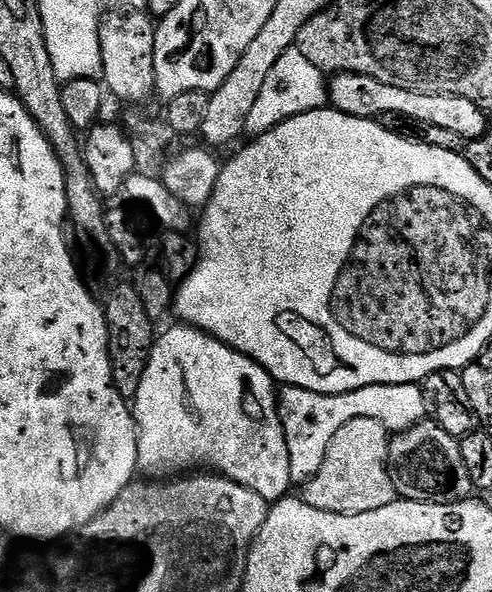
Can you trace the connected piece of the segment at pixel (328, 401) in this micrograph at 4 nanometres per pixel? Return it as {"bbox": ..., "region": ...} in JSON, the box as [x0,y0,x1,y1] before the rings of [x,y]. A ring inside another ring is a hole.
{"bbox":[277,383,428,485],"region":[[[417,383],[368,385],[339,395],[312,393],[308,389],[283,386],[277,392],[277,397],[278,416],[282,419],[284,437],[288,441],[290,481],[294,485],[304,485],[316,477],[316,473],[320,473],[320,465],[324,465],[324,453],[328,453],[332,437],[336,437],[336,433],[342,426],[348,425],[348,421],[368,417],[383,423],[387,431],[397,433],[423,422],[428,415],[426,392]]]}

